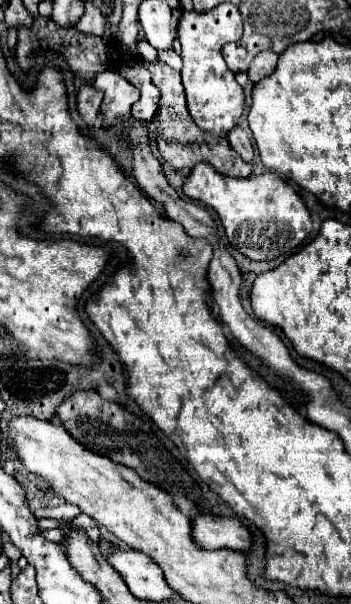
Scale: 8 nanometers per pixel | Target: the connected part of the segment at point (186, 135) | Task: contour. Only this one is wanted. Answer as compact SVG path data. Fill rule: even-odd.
M138 58L138 66L144 66L146 70L150 70L152 74L152 82L154 86L160 90L160 102L158 102L158 124L150 124L154 128L154 136L156 136L156 146L160 156L174 168L182 170L182 168L194 168L198 162L208 162L210 166L214 166L218 172L226 174L226 176L236 176L236 178L248 178L252 174L252 166L248 162L244 162L242 158L238 158L238 154L234 150L230 150L228 138L226 136L216 136L216 134L206 134L204 130L200 130L188 108L186 108L186 98L184 98L184 88L180 82L180 72L172 70L168 64L164 62L148 62L144 58Z

